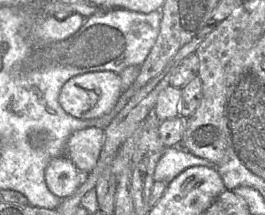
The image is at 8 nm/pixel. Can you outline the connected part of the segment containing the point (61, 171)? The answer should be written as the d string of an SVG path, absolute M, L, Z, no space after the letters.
M67 156L55 157L46 167L45 182L55 196L68 198L80 186L78 169Z

